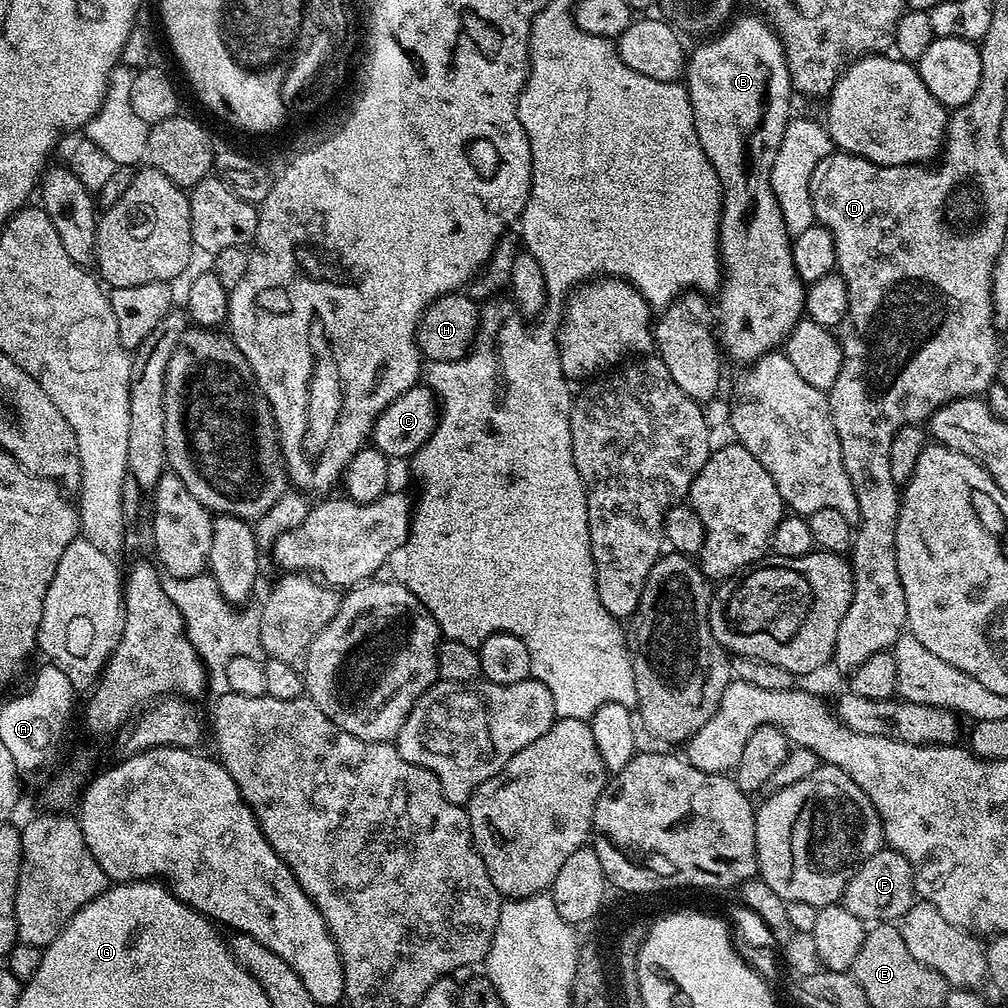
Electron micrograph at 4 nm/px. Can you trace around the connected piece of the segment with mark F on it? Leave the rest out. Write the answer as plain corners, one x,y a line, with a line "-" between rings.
885,846
852,873
840,903
865,924
877,924
899,921
915,901
912,863
902,853

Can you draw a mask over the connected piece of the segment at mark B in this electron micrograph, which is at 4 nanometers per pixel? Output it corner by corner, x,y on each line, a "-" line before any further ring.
737,15
719,34
713,35
709,44
700,44
696,49
689,51
686,56
686,67
682,77
683,83
688,89
690,106
694,110
694,126
698,130
698,142
710,158
710,162
716,171
716,177
720,180
722,195
720,198
720,254
722,257
722,293
724,292
724,304
728,309
724,312
724,317
718,320
718,340
722,345
723,351
728,352
736,360
751,362
758,357
764,356
767,352
779,349
787,340
788,336
794,330
794,326
805,315
804,300
806,297
805,281
800,279
798,270
794,266
792,257
792,245
790,243
790,233
784,215
780,209
778,198
772,189
772,163
776,157
776,151
780,149
780,143
784,137
784,131
790,119
788,113
788,99
794,96
792,79
788,77
788,67
784,57
784,47
782,42
776,36
776,30
768,23
763,15
740,16

